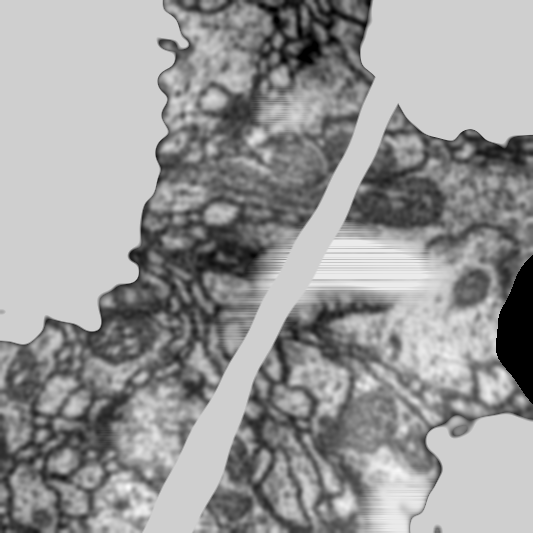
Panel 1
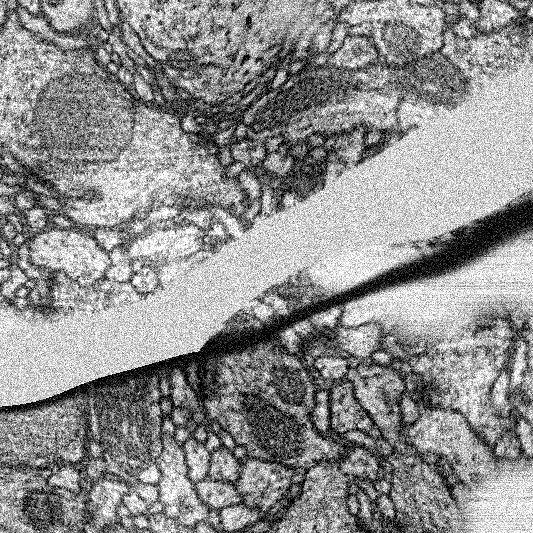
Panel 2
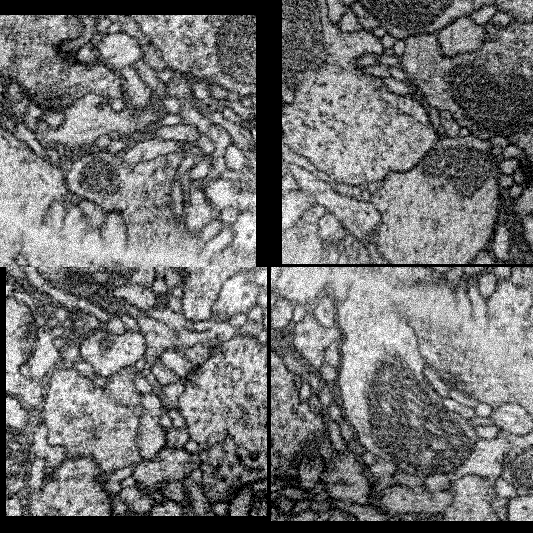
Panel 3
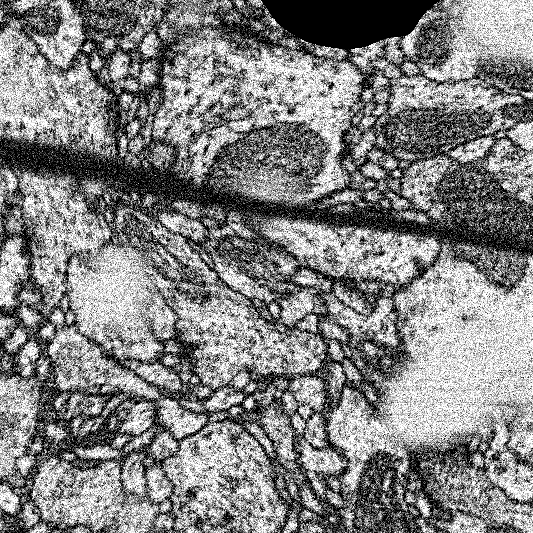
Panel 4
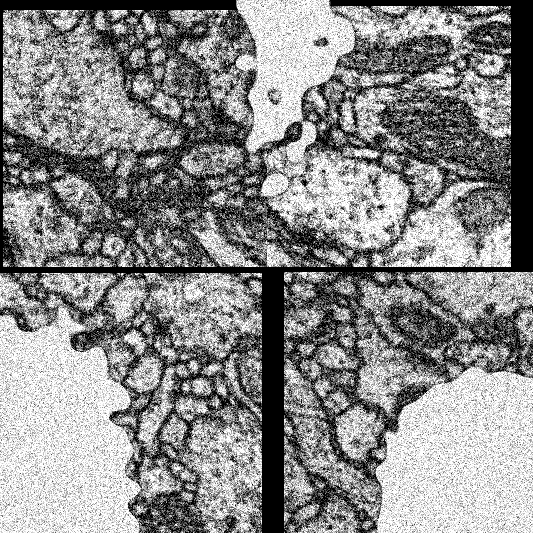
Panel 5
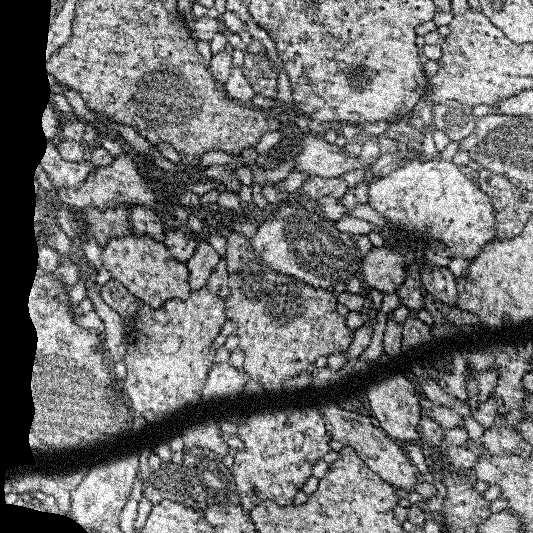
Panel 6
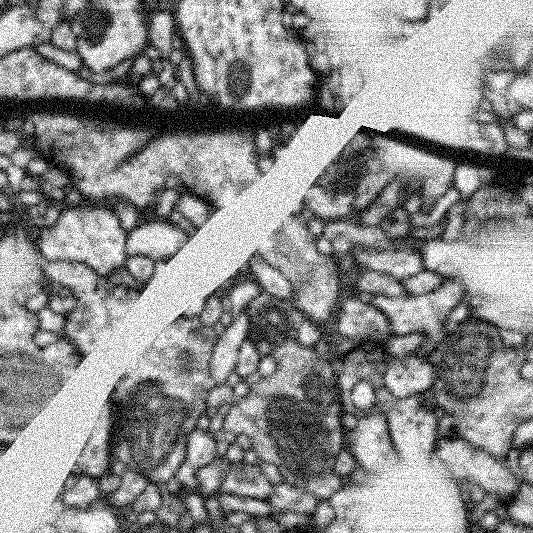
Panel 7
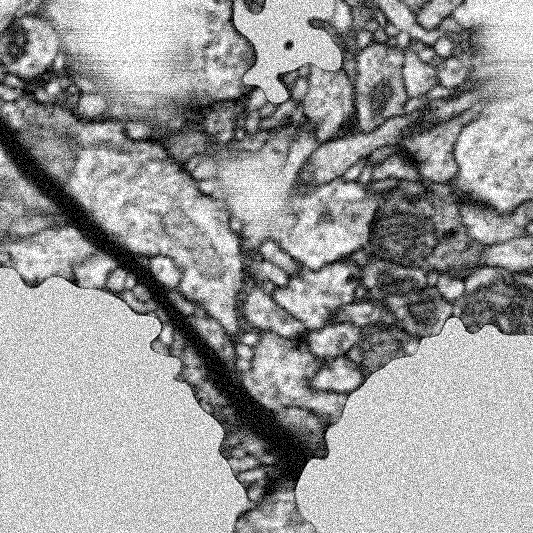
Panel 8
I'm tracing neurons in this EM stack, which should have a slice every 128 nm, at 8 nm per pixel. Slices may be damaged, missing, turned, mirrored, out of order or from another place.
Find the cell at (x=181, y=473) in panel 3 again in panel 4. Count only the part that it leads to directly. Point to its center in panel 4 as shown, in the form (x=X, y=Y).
(x=136, y=521)

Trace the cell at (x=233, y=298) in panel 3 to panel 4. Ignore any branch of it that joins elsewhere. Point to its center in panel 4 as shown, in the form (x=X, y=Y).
(x=223, y=400)

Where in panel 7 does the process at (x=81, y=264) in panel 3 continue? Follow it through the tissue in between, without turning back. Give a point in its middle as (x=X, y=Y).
(x=99, y=238)

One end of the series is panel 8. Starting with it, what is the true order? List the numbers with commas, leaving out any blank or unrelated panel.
8, 7, 2, 1, 6, 5, 4, 3

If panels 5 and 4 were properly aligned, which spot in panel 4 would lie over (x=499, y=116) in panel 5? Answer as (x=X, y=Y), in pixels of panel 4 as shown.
(x=519, y=181)

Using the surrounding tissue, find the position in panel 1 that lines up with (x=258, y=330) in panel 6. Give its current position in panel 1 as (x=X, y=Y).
(x=92, y=354)

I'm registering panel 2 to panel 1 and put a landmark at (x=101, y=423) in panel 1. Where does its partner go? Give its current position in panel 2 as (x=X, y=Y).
(x=205, y=388)

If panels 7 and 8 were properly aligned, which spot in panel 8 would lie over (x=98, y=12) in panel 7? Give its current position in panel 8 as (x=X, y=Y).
(x=17, y=15)

